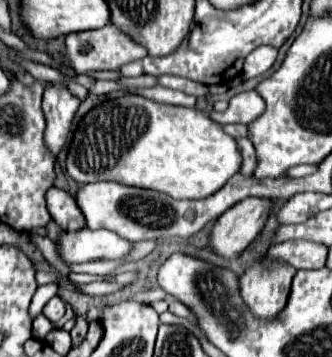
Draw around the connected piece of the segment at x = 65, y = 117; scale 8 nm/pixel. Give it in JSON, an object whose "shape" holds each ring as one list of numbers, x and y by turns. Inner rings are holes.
{"shape":[[54,83,52,87,46,87,42,99,42,111,46,115,44,143,54,157,58,157,58,153,68,141,78,107,80,101,64,85]]}

